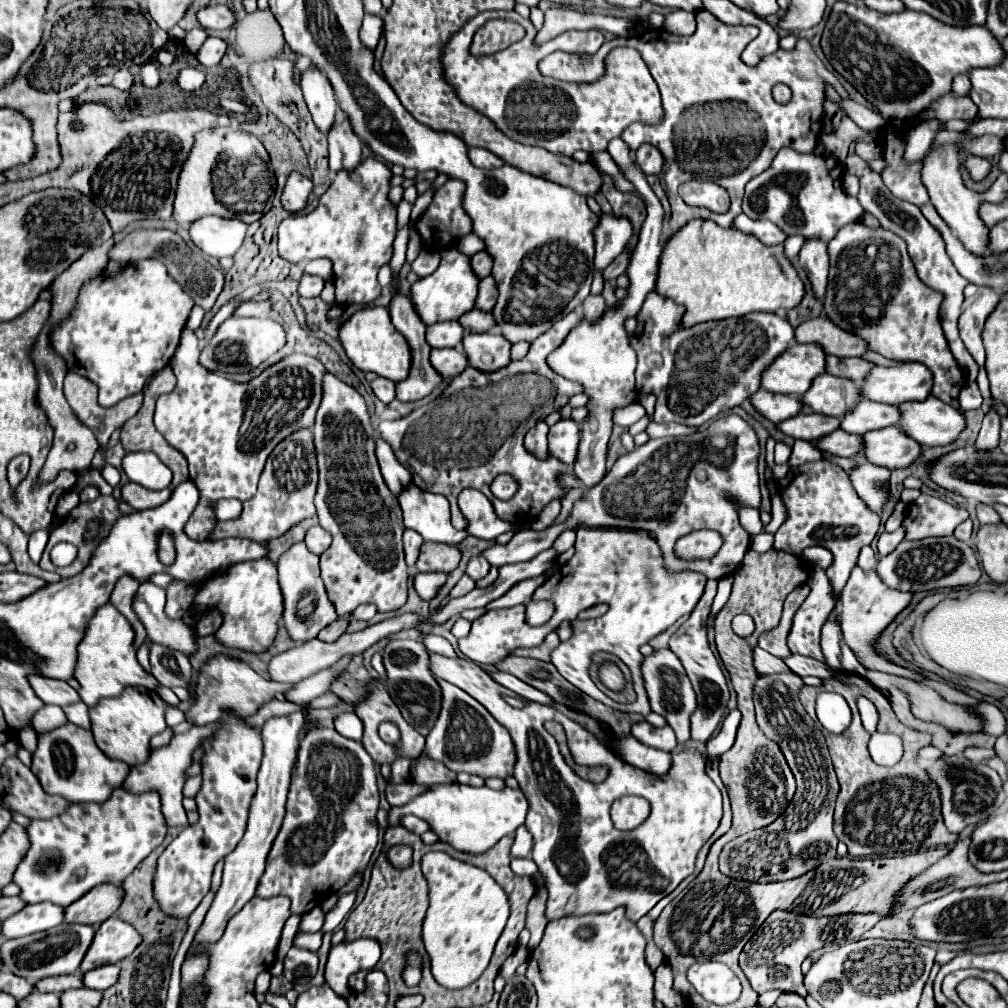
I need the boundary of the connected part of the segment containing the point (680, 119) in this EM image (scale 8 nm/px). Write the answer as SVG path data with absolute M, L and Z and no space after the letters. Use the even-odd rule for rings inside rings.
M699 10L697 30L691 36L675 36L663 28L653 28L639 36L605 42L595 54L553 52L539 62L539 70L545 76L565 82L591 82L603 76L603 60L613 48L631 46L641 52L661 92L663 120L653 126L641 122L631 124L621 138L631 150L643 142L649 142L659 148L665 158L659 178L671 202L671 228L667 234L663 234L661 242L665 242L693 218L713 220L721 228L729 228L741 214L745 184L767 170L781 148L789 146L801 154L811 154L815 150L823 120L825 86L829 84L839 92L839 96L849 98L847 90L837 78L837 72L823 64L807 38L801 38L793 50L779 50L771 54L755 68L743 64L741 52L751 40L757 38L757 34L757 26L731 26L717 20L711 12ZM779 82L793 90L793 100L789 104L777 104L771 96L771 88ZM703 174L711 176L713 182L725 186L729 192L731 210L727 216L707 216L707 210L685 206L677 194L677 188L683 182L703 180Z

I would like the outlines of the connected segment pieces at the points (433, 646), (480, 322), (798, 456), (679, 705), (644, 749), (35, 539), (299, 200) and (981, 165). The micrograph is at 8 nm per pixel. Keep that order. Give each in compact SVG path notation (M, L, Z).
M427 634L422 642L430 652L438 653L449 658L457 657L452 645L441 636Z
M477 308L473 312L467 312L465 316L461 316L461 322L465 324L467 332L489 332L495 328L493 314L477 310Z
M795 440L793 452L789 458L789 466L799 466L811 460L821 460L821 450L817 448L815 442L805 442L805 440Z
M661 648L643 660L641 672L645 680L645 690L651 700L651 710L665 716L667 724L675 730L679 742L687 742L689 740L689 716L697 708L697 700L695 700L693 686L685 674L681 660L673 652L669 652L669 648Z
M633 736L617 738L617 748L623 754L625 762L647 772L661 776L671 768L671 754L669 752L645 746Z
M38 530L30 535L28 542L28 553L35 563L40 561L48 539L49 534L45 530Z
M293 172L287 180L287 186L283 190L283 206L287 212L295 214L295 212L301 212L305 206L307 206L307 200L311 196L311 190L313 190L313 182L297 172Z
M967 156L965 158L965 168L969 170L969 176L975 182L981 182L981 180L985 180L989 176L991 162L987 158L981 158L981 156Z

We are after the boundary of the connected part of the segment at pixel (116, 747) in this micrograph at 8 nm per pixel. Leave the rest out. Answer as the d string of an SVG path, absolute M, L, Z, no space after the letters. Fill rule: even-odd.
M125 688L121 696L115 698L103 698L95 708L89 710L91 714L91 732L95 736L95 742L105 756L113 760L121 760L129 766L137 766L147 762L151 754L151 738L155 734L161 734L167 724L165 724L165 708L167 704L155 704L149 694L139 692L137 688Z

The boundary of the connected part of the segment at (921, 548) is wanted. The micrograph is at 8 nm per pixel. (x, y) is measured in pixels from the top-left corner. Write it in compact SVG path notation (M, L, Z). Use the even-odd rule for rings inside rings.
M943 536L943 538L923 538L915 542L903 540L891 554L879 560L877 574L887 586L895 590L927 592L927 590L975 584L981 576L981 568L973 550L965 542L957 540L955 536Z

